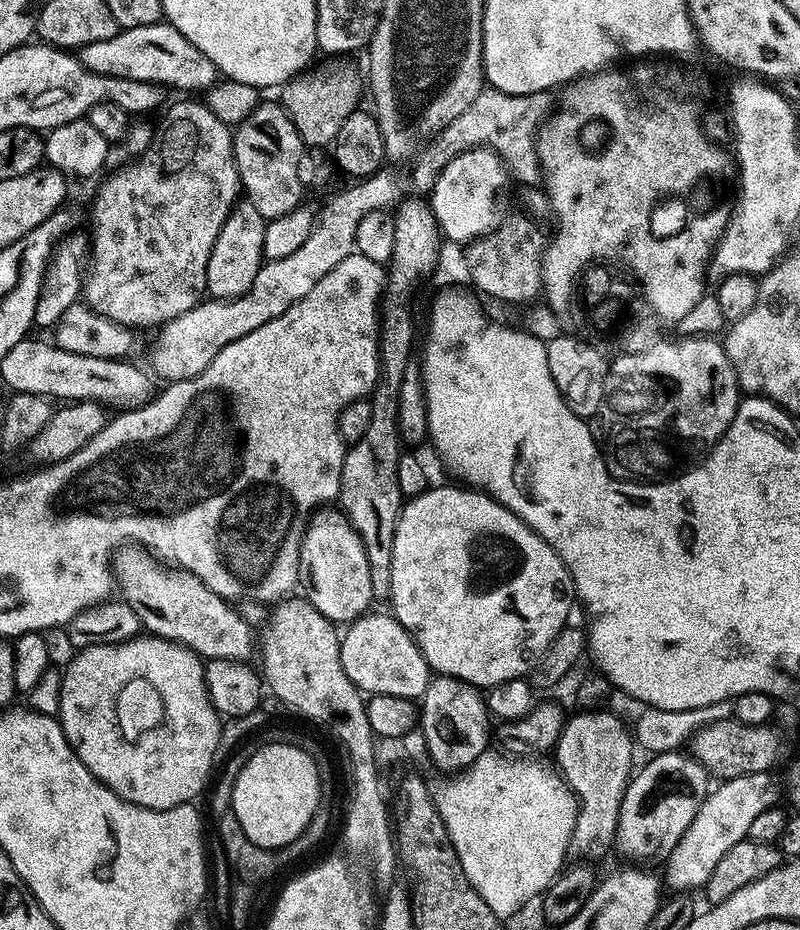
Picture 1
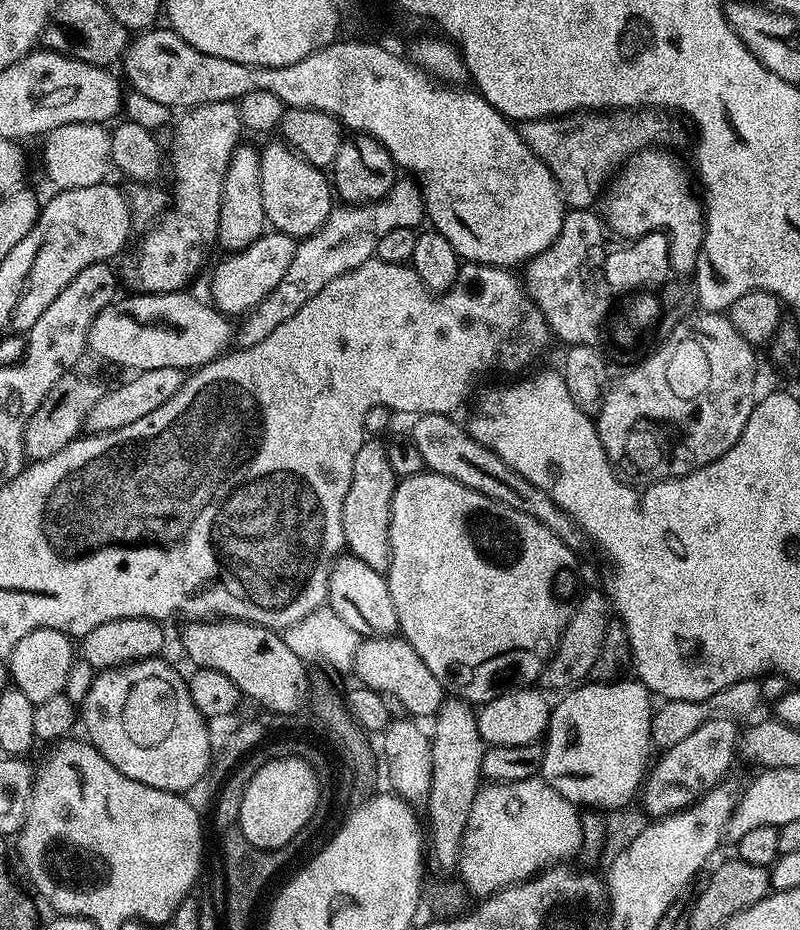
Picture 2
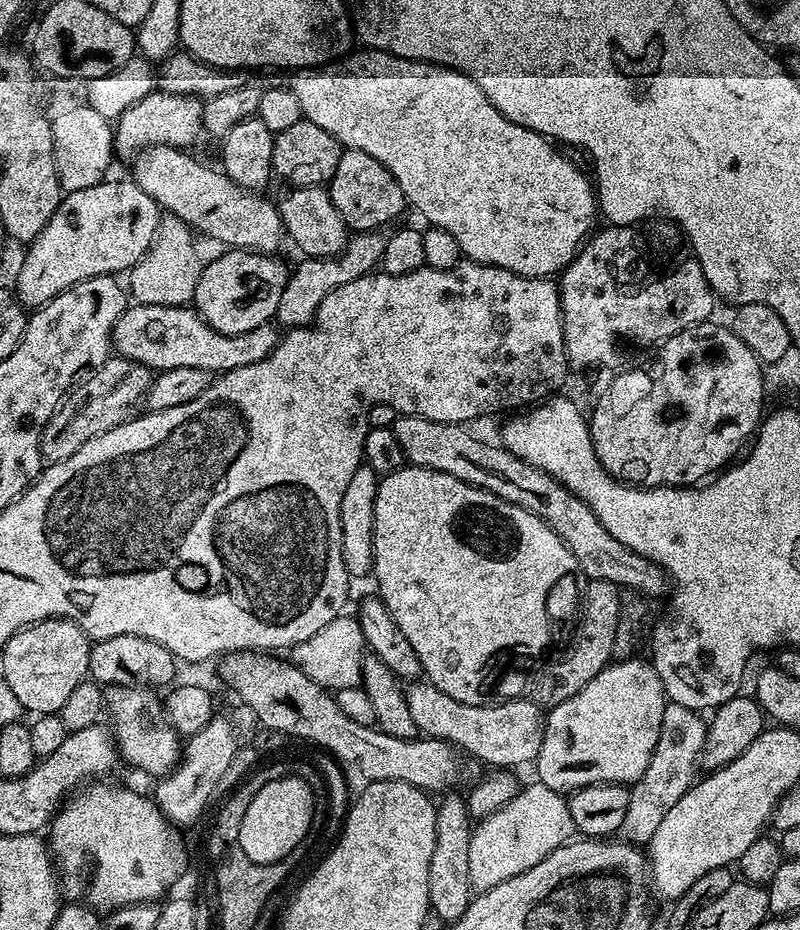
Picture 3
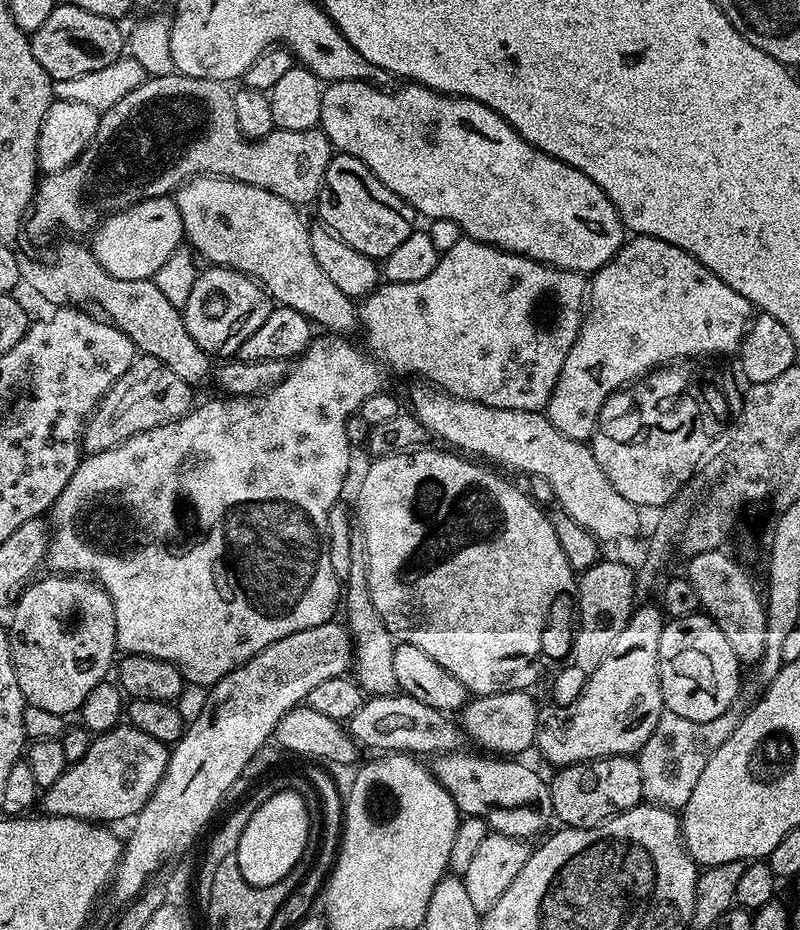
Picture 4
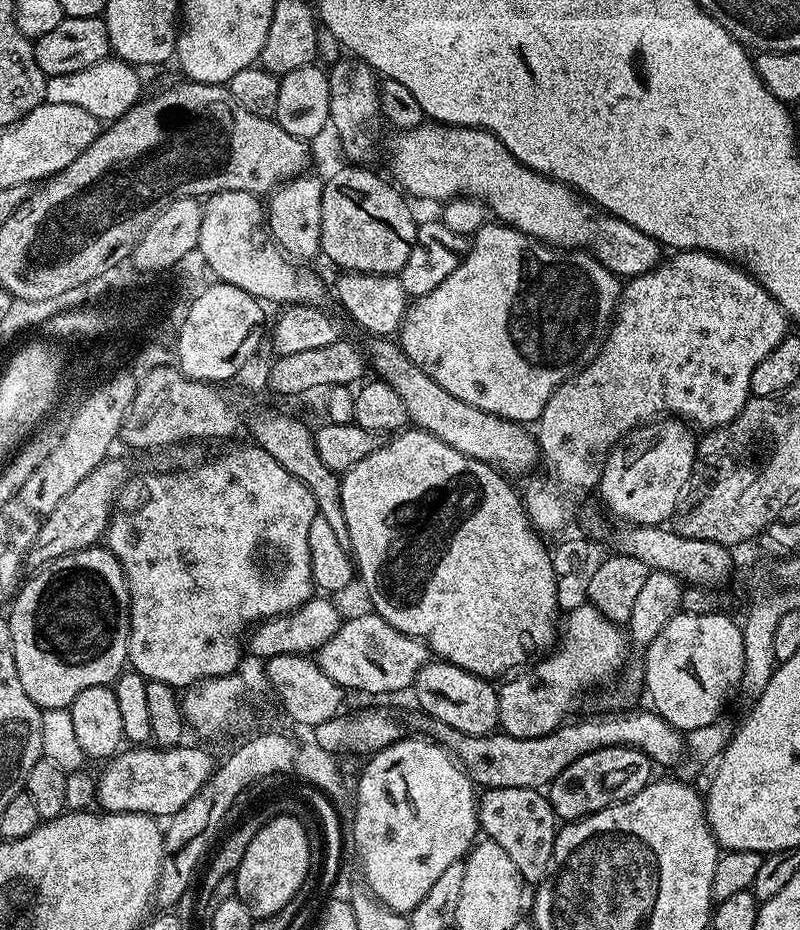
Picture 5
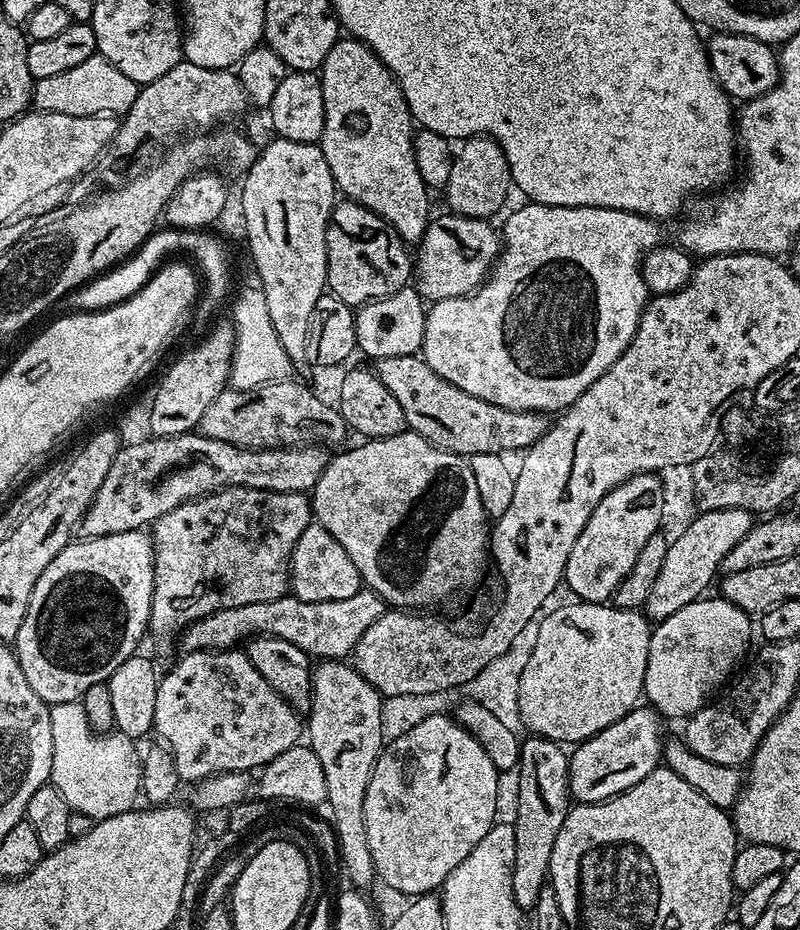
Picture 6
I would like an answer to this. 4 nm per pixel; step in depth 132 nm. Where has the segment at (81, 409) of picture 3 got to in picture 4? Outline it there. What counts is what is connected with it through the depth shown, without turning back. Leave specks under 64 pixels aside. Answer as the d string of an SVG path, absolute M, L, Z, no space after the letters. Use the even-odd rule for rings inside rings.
M137 355L126 374L122 374L122 378L110 386L108 393L100 399L88 417L82 433L83 451L88 454L105 452L134 438L134 434L142 434L182 418L194 407L192 392L193 385L182 382L182 378L178 378L170 366L158 362L158 358L153 356Z

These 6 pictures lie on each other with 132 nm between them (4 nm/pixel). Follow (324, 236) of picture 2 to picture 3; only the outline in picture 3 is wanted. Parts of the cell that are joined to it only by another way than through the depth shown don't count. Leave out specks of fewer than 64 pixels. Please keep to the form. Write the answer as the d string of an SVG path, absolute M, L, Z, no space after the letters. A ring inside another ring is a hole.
M360 230L349 239L343 253L339 256L301 259L301 264L291 269L286 290L282 290L282 298L278 298L275 323L284 330L304 328L311 324L312 319L316 317L318 306L322 306L322 298L326 298L330 290L338 290L338 286L346 286L346 282L354 282L354 278L369 275L374 266L379 265L382 254L386 250L387 241L388 236L383 231Z

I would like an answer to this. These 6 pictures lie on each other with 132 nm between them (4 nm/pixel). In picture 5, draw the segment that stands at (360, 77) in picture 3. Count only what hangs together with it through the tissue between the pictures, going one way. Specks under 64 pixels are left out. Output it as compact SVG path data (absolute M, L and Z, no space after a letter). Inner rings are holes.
M425 122L414 130L397 131L395 135L388 144L388 164L392 167L393 176L391 179L409 197L417 196L420 200L440 200L439 202L447 202L456 197L475 197L486 205L491 215L492 212L496 215L493 217L499 223L509 224L511 228L517 228L533 240L551 244L553 248L587 250L598 262L602 262L602 266L606 266L615 276L621 278L646 274L662 259L662 245L654 238L642 234L642 230L630 226L616 216L609 216L603 210L598 211L591 200L568 185L530 170L525 164L518 162L518 158L514 158L514 154L506 150L506 146L502 146L500 139L486 130Z

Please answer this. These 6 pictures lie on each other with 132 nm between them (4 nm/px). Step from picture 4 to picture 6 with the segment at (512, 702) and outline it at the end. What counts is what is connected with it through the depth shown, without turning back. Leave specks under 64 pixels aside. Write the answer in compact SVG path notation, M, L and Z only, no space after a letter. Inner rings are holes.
M571 602L561 609L549 612L543 619L542 626L539 627L538 642L526 668L522 671L518 682L518 710L521 714L522 725L531 735L545 736L548 740L555 740L561 746L577 746L582 741L590 739L594 734L606 730L614 722L624 719L624 715L632 711L641 703L644 690L644 679L646 678L646 662L650 654L650 638L652 637L653 625L643 611L634 608L617 608L611 603L585 603Z

